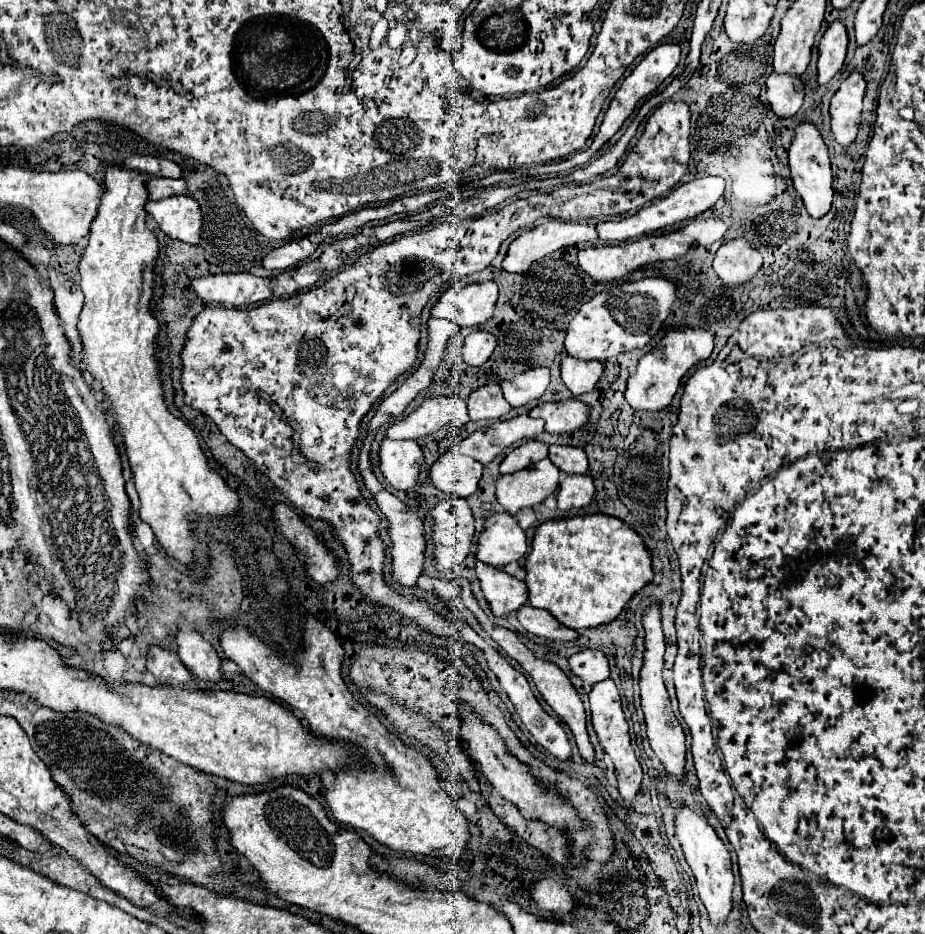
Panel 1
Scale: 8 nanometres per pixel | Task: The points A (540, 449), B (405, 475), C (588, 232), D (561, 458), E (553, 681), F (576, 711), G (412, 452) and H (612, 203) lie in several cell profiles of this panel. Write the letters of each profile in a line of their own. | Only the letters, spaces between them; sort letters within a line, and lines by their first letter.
A
B G
C
D
E F
H

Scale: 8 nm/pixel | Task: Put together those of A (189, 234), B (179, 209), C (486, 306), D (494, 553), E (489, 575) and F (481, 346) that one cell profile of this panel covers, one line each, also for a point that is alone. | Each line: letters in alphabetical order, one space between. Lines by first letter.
A B
C
D
E
F

